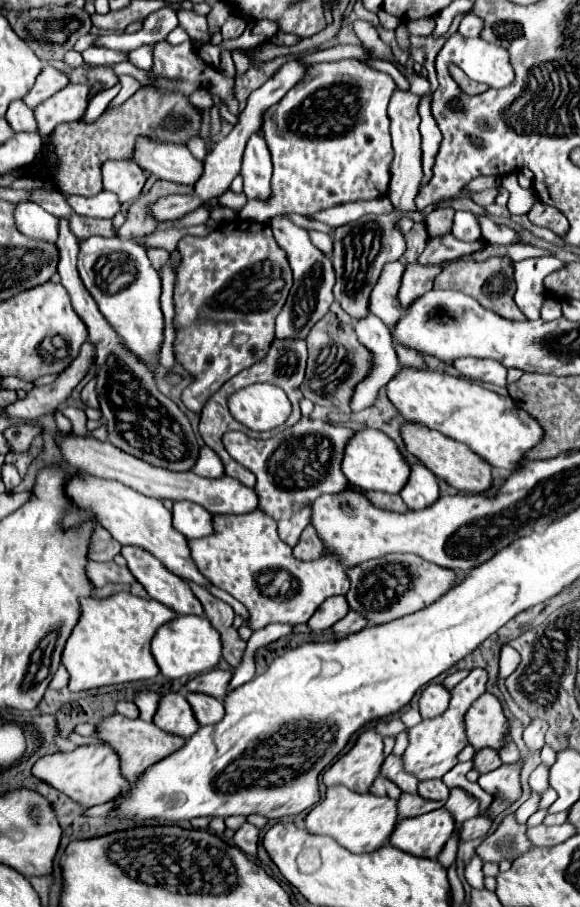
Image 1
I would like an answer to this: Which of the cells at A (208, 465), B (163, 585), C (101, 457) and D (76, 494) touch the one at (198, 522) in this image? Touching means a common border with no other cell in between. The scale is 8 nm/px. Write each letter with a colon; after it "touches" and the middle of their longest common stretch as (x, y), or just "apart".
A: apart
B: apart
C: touches (197, 504)
D: touches (176, 528)

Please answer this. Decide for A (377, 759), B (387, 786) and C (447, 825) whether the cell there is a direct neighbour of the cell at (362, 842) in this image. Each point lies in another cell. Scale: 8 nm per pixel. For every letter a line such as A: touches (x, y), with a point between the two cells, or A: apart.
A: touches (348, 788)
B: touches (383, 795)
C: touches (393, 831)

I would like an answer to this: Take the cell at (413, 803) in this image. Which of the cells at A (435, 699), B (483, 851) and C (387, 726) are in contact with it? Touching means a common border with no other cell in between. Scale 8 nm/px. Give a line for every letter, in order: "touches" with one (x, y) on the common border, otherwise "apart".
A: apart
B: apart
C: apart

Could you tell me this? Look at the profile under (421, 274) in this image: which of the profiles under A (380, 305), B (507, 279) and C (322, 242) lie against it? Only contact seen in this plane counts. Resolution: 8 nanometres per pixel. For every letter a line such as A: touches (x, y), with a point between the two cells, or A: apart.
A: touches (399, 287)
B: touches (437, 275)
C: apart

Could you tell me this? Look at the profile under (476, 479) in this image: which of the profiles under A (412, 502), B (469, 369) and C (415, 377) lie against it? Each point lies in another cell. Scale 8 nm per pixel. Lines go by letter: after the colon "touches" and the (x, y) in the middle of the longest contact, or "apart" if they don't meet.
A: touches (430, 470)
B: apart
C: touches (451, 438)

